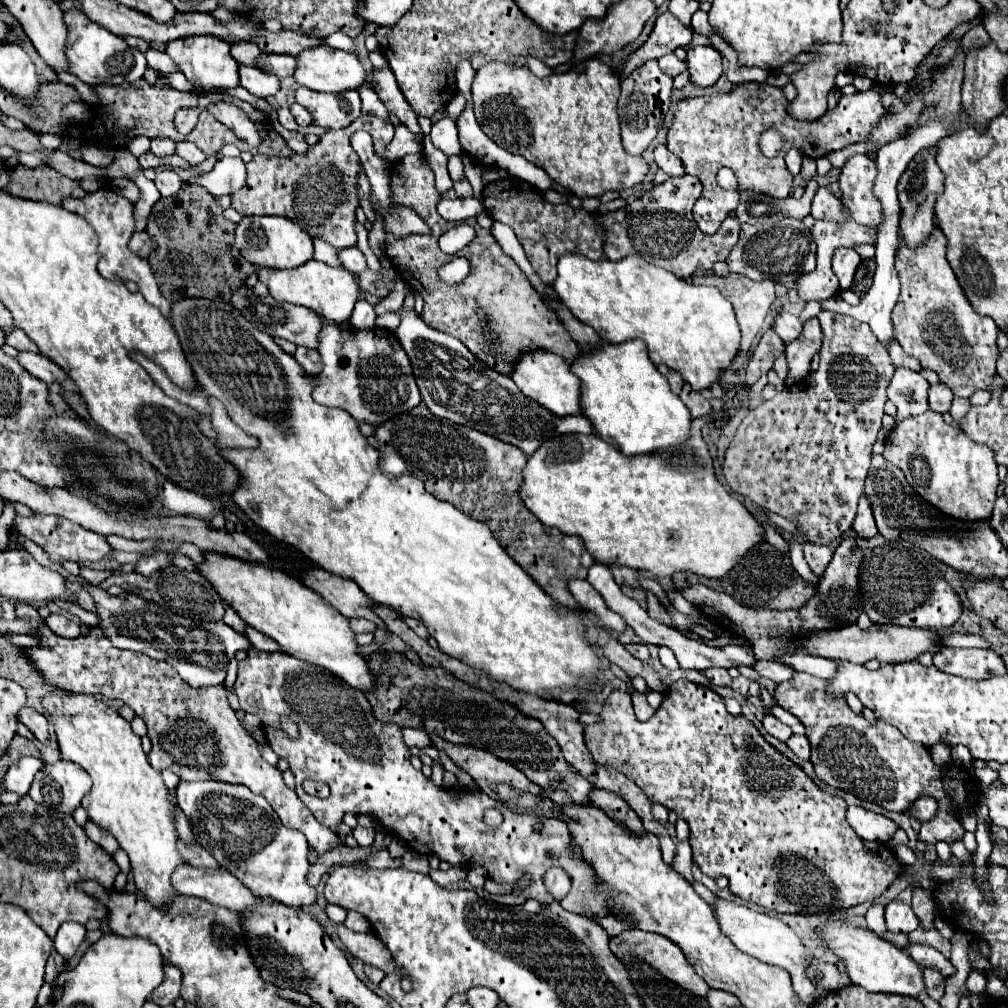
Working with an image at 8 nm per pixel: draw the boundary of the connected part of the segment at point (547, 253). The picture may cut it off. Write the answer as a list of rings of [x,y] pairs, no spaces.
[[[509,176],[501,182],[493,182],[493,184],[485,186],[483,204],[485,204],[487,214],[493,220],[503,222],[515,230],[521,246],[525,248],[525,254],[527,254],[531,266],[535,268],[535,272],[541,276],[541,280],[545,284],[551,284],[555,280],[557,260],[559,260],[559,256],[563,256],[567,252],[577,252],[577,254],[593,258],[593,260],[603,258],[603,230],[601,230],[599,222],[595,224],[595,216],[591,212],[569,206],[569,214],[565,214],[563,204],[553,206],[553,204],[545,202],[535,186],[525,184],[519,178]]]

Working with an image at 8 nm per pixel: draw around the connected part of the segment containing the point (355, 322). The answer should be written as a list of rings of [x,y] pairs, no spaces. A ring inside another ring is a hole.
[[[359,300],[355,304],[355,310],[353,310],[349,322],[351,322],[353,328],[359,328],[359,330],[373,328],[375,326],[375,310],[373,310],[373,306],[367,300]]]

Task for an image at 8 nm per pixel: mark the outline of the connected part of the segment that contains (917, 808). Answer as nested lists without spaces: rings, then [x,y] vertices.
[[[921,796],[921,798],[917,798],[917,802],[907,812],[911,816],[915,816],[919,822],[927,822],[937,814],[937,810],[939,810],[937,800],[933,800],[931,796]]]

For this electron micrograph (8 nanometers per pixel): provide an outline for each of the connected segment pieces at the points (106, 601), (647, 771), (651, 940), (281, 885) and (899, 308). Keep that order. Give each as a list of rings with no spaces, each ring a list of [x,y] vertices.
[[[87,586],[87,590],[97,602],[101,630],[107,638],[111,638],[113,644],[117,644],[117,648],[143,652],[151,658],[169,662],[187,684],[193,684],[197,688],[221,684],[227,674],[227,662],[235,656],[237,650],[249,644],[243,634],[235,632],[225,622],[193,622],[157,604],[151,604],[141,596],[125,594],[121,598],[115,598],[95,586]]]
[[[673,682],[669,692],[665,694],[663,704],[657,708],[657,712],[647,720],[647,722],[639,722],[635,718],[633,712],[633,704],[631,704],[631,696],[627,692],[621,690],[613,690],[607,698],[607,702],[603,704],[603,710],[599,714],[599,722],[595,724],[585,724],[585,744],[593,756],[593,760],[597,764],[603,766],[611,766],[619,772],[623,772],[627,778],[631,778],[645,794],[647,798],[655,804],[663,804],[669,810],[675,810],[679,818],[687,820],[689,828],[691,828],[691,848],[693,848],[693,860],[699,864],[699,868],[703,870],[703,874],[711,876],[711,878],[719,878],[725,876],[729,878],[729,890],[739,896],[745,902],[757,904],[769,912],[781,912],[781,914],[817,914],[817,912],[825,912],[831,914],[833,910],[841,910],[841,908],[853,908],[859,906],[863,902],[873,902],[877,900],[903,872],[903,864],[897,858],[897,854],[889,848],[879,848],[879,850],[869,850],[865,848],[865,844],[861,844],[861,838],[853,832],[853,828],[847,824],[845,820],[845,810],[847,810],[847,802],[841,796],[833,796],[825,790],[821,790],[805,772],[801,766],[793,764],[787,756],[783,756],[777,748],[773,748],[761,734],[759,730],[753,726],[751,720],[747,720],[743,714],[741,716],[733,716],[725,710],[723,698],[719,694],[715,694],[711,688],[693,684],[693,682]]]
[[[629,930],[629,932],[623,932],[623,934],[619,934],[619,936],[615,936],[615,938],[611,938],[611,952],[617,956],[617,958],[623,958],[623,960],[627,960],[629,956],[639,956],[639,958],[643,958],[645,962],[649,962],[649,964],[653,964],[653,968],[657,968],[665,978],[669,978],[669,980],[673,980],[675,984],[679,984],[681,988],[685,988],[685,990],[689,990],[689,992],[693,992],[695,996],[701,996],[701,998],[705,998],[707,994],[709,994],[709,984],[705,984],[705,980],[701,980],[701,976],[697,976],[695,972],[693,972],[693,966],[687,962],[687,958],[685,958],[685,954],[681,952],[681,948],[677,946],[677,944],[673,944],[669,938],[663,938],[663,936],[657,936],[657,934],[653,934],[653,932],[643,932],[643,930]]]
[[[179,782],[177,790],[177,802],[183,814],[191,822],[191,830],[197,838],[197,844],[213,854],[213,858],[219,862],[221,868],[237,876],[255,896],[259,898],[271,898],[275,902],[281,902],[291,908],[311,906],[317,900],[317,890],[307,884],[307,872],[311,868],[309,864],[309,844],[301,832],[289,830],[281,824],[279,816],[273,812],[273,808],[267,804],[263,796],[255,796],[247,786],[239,784],[227,784],[227,782]]]
[[[935,228],[929,236],[929,242],[925,242],[915,252],[911,252],[907,246],[899,248],[897,258],[895,258],[895,268],[901,278],[901,294],[893,308],[891,320],[893,320],[895,340],[903,346],[907,354],[915,356],[923,368],[935,370],[941,382],[945,382],[951,388],[953,396],[969,398],[977,388],[989,390],[991,386],[991,376],[995,374],[995,362],[999,354],[999,348],[995,344],[999,328],[989,316],[981,316],[973,310],[963,288],[959,286],[955,278],[955,272],[951,270],[945,258],[945,250],[947,250],[947,238],[943,236],[939,228]]]

